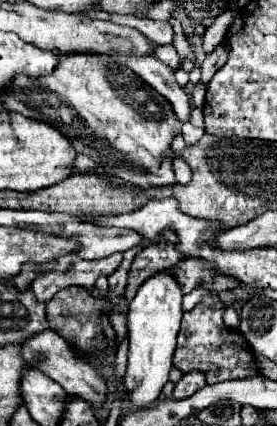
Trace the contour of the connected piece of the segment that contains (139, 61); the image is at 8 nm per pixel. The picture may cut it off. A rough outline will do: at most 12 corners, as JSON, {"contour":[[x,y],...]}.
{"contour":[[157,57],[111,59],[135,71],[171,101],[181,123],[191,117],[189,95],[175,81],[175,71]]}

